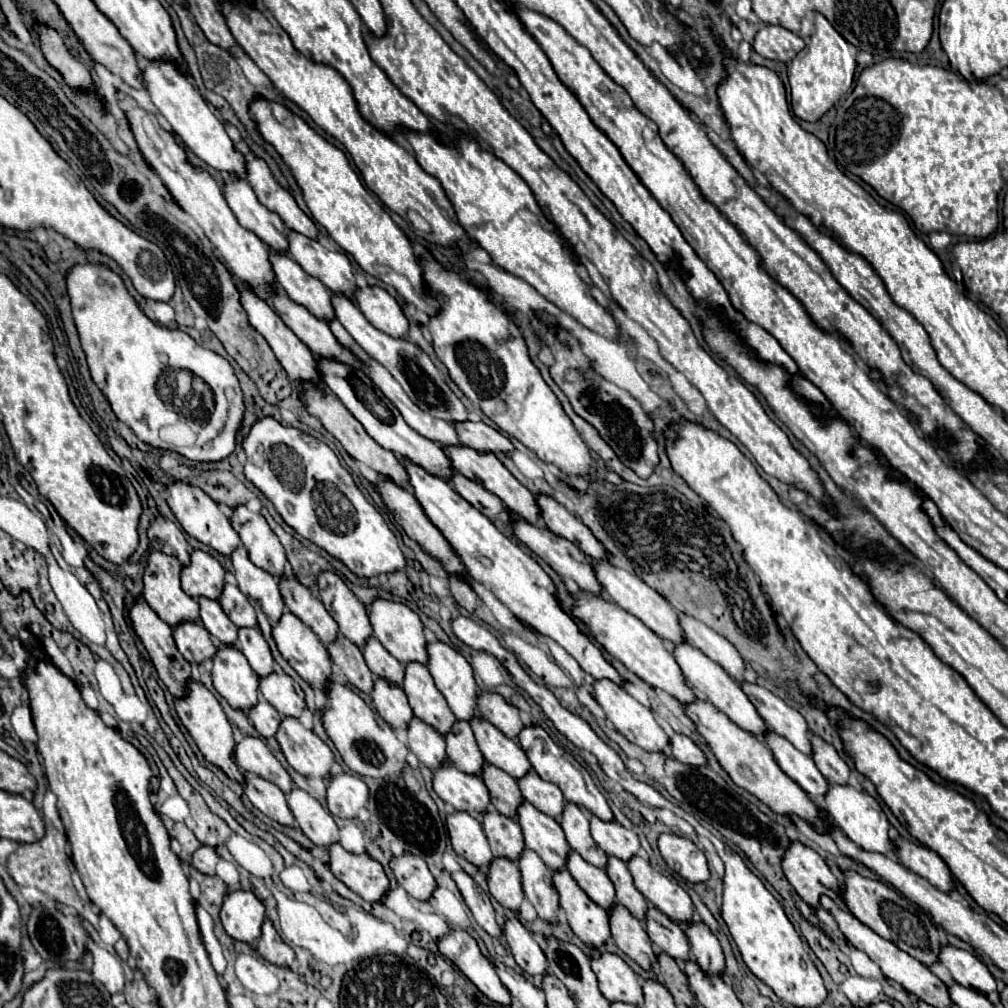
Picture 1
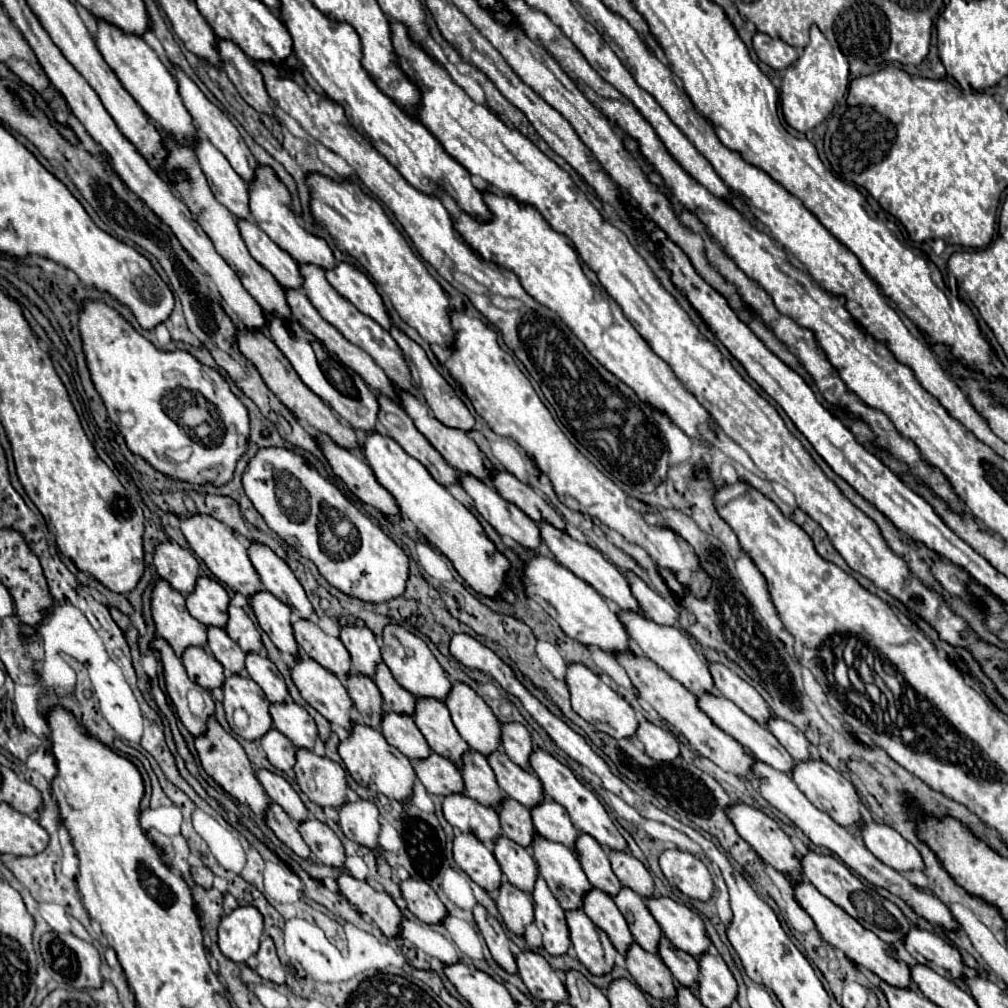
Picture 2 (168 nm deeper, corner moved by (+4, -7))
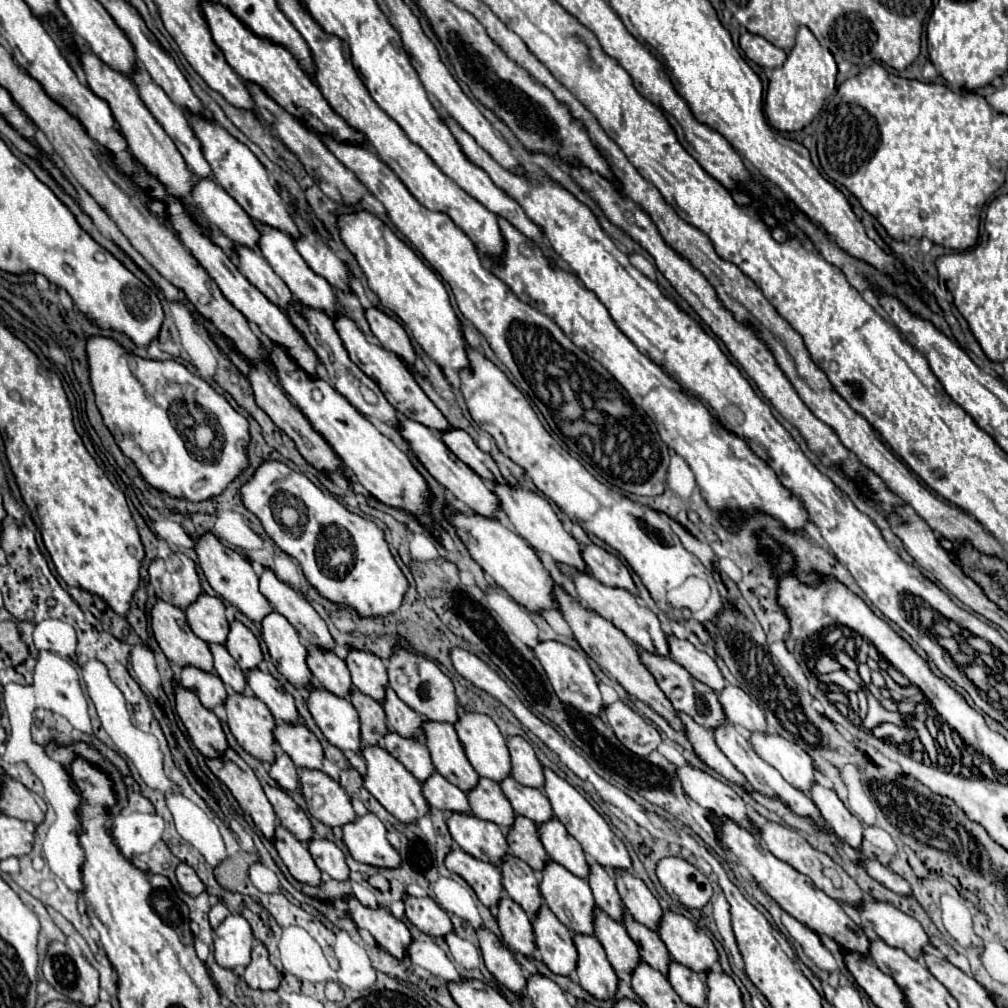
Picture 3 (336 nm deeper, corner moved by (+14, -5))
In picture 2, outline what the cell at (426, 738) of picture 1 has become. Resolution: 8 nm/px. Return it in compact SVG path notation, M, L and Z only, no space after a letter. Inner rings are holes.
M432 754L424 762L414 762L414 770L418 780L430 794L436 796L450 796L450 794L464 794L464 780L462 774L452 762Z

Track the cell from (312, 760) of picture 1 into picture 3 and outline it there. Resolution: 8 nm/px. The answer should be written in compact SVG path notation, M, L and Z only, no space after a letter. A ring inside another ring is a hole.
M300 768L298 780L308 812L322 824L334 828L334 826L344 826L356 818L350 798L340 786L340 782L336 782L322 770Z

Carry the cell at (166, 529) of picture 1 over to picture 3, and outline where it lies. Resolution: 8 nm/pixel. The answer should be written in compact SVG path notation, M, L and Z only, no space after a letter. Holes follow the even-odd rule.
M172 554L166 560L152 560L152 564L148 566L148 574L156 596L182 610L190 606L202 592L196 564L184 554Z

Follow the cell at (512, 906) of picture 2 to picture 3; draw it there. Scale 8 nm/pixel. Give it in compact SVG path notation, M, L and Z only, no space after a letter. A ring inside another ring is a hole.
M502 896L498 902L498 918L496 920L498 920L500 932L502 932L504 944L514 952L532 956L534 932L532 932L530 918L522 910L522 906L516 904L512 898Z

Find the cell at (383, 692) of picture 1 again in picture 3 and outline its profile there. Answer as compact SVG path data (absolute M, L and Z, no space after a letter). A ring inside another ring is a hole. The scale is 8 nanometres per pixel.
M390 732L384 736L384 748L402 762L418 780L426 780L434 772L434 764L430 760L428 748L424 742L414 738L398 736L396 732Z

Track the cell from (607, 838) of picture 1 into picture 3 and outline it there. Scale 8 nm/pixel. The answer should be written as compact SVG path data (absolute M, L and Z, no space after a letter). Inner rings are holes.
M612 870L616 888L628 912L648 928L658 928L658 920L662 916L662 908L648 886L636 878L630 870Z

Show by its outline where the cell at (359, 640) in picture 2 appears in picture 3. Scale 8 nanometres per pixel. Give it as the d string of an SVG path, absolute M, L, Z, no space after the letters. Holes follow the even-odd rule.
M348 646L348 658L346 658L348 670L352 674L352 684L356 690L372 696L374 700L384 700L384 686L388 684L386 666L382 658L368 650L358 650L354 646Z

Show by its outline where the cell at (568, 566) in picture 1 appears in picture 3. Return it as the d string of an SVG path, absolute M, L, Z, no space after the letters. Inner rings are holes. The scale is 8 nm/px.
M400 418L400 426L398 426L398 432L408 440L410 448L414 450L414 454L418 456L418 460L424 464L424 468L444 486L448 488L460 502L464 502L468 508L472 508L476 514L480 516L486 516L486 518L494 518L494 512L496 508L500 508L498 504L498 496L494 496L494 492L490 492L490 486L478 476L474 474L464 462L460 462L448 448L446 444L442 442L442 438L438 436L438 432L414 422L414 420L408 420L408 418Z

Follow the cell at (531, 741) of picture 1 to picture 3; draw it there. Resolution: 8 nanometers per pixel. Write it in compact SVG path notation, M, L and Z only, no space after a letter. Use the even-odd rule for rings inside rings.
M544 768L544 794L548 796L550 804L552 804L552 812L554 816L564 824L564 828L582 844L584 852L588 856L592 856L594 862L602 864L604 868L632 868L632 860L628 856L628 850L624 844L618 842L618 838L614 836L612 828L608 826L608 822L592 808L592 804L574 788L570 786L566 780L562 780L556 772L552 772L550 768Z

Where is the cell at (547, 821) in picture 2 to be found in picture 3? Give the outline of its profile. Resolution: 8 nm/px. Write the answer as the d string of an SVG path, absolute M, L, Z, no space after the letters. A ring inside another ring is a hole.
M556 816L546 820L546 824L538 824L538 834L544 850L552 860L556 860L580 878L588 876L588 862L582 852L582 846L574 840L574 836L566 832L566 828Z

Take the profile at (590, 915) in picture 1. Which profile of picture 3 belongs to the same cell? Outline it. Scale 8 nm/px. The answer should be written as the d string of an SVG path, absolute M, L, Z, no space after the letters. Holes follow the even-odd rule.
M572 936L578 950L576 974L584 990L594 998L612 998L618 988L618 976L606 960L604 948L596 936Z

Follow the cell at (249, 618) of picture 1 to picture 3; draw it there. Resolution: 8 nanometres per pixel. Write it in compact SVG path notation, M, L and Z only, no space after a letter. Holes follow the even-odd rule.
M238 620L230 622L226 648L232 654L232 658L240 664L242 670L254 668L262 660L262 652L260 652L260 644L258 644L256 636Z

